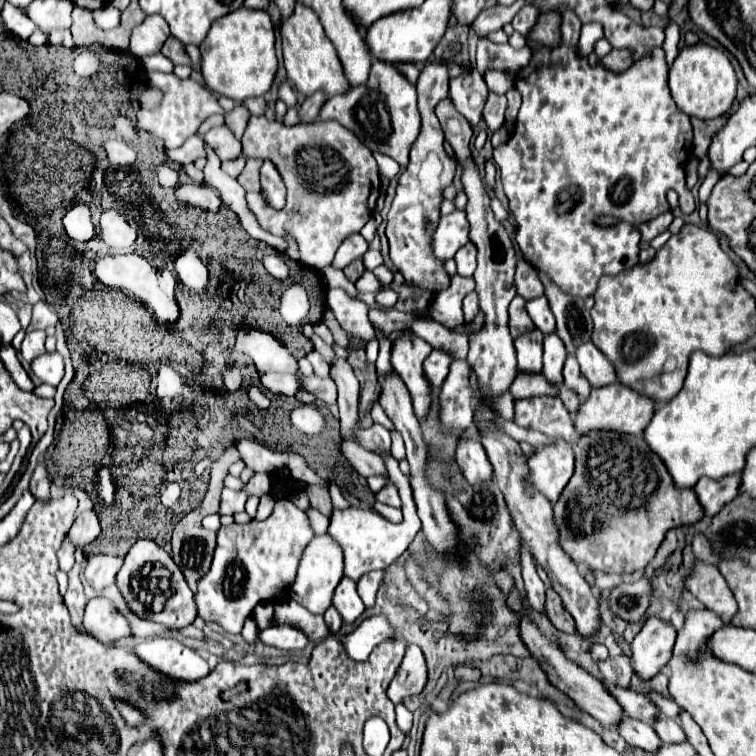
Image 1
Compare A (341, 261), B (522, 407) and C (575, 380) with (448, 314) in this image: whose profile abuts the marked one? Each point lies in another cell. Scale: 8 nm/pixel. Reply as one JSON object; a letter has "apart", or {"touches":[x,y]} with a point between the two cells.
{"A":"apart","B":"apart","C":"apart"}

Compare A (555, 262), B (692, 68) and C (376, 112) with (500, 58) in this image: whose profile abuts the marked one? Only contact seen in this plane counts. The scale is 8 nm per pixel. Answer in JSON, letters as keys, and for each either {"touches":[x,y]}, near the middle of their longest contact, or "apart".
{"A":{"touches":[527,64]},"B":"apart","C":"apart"}

